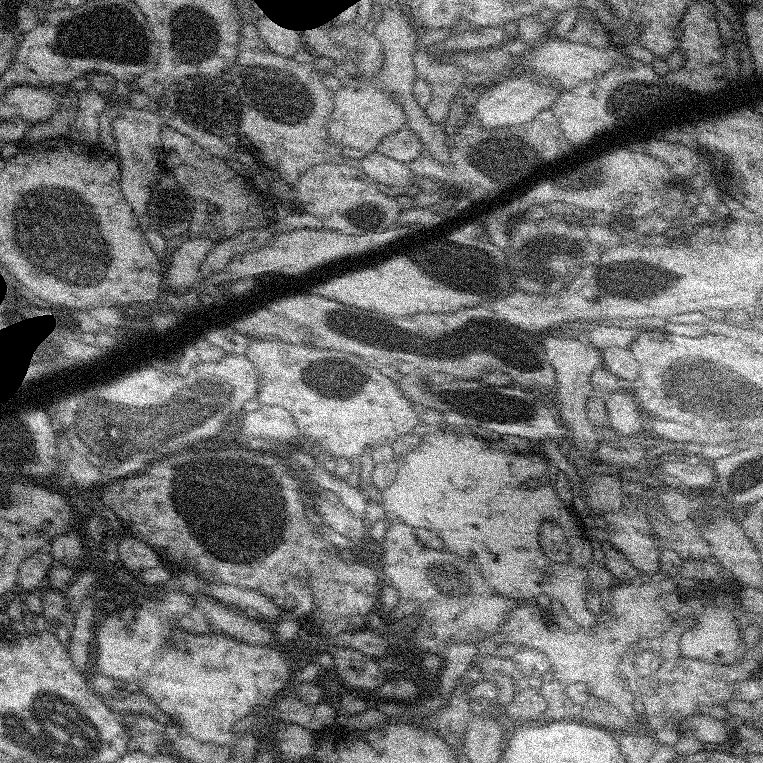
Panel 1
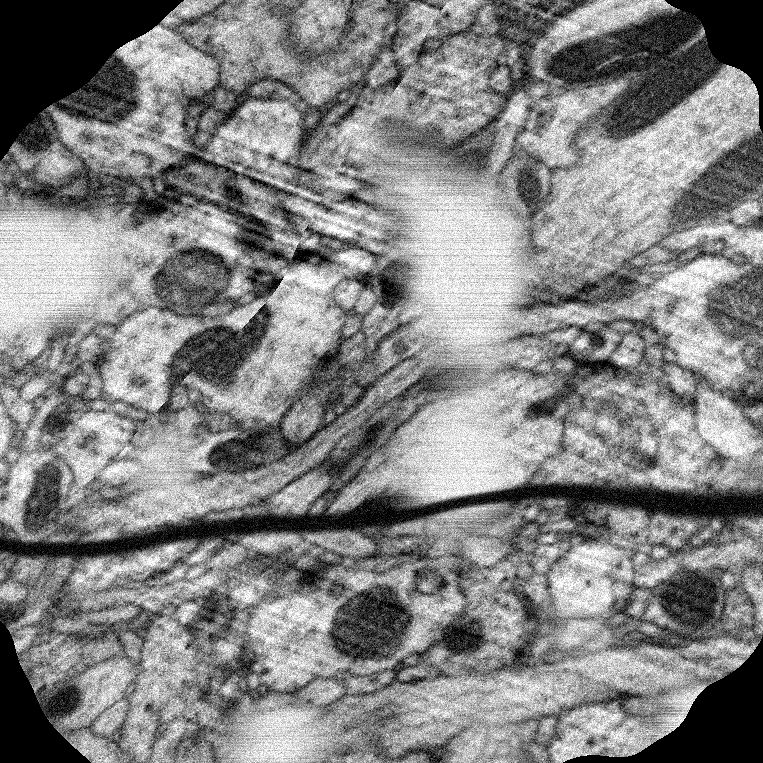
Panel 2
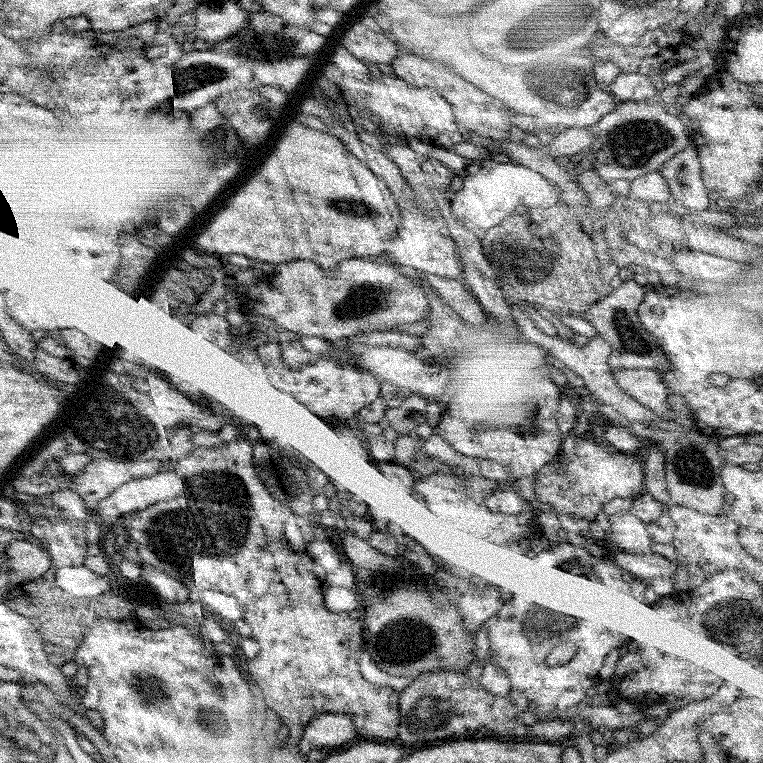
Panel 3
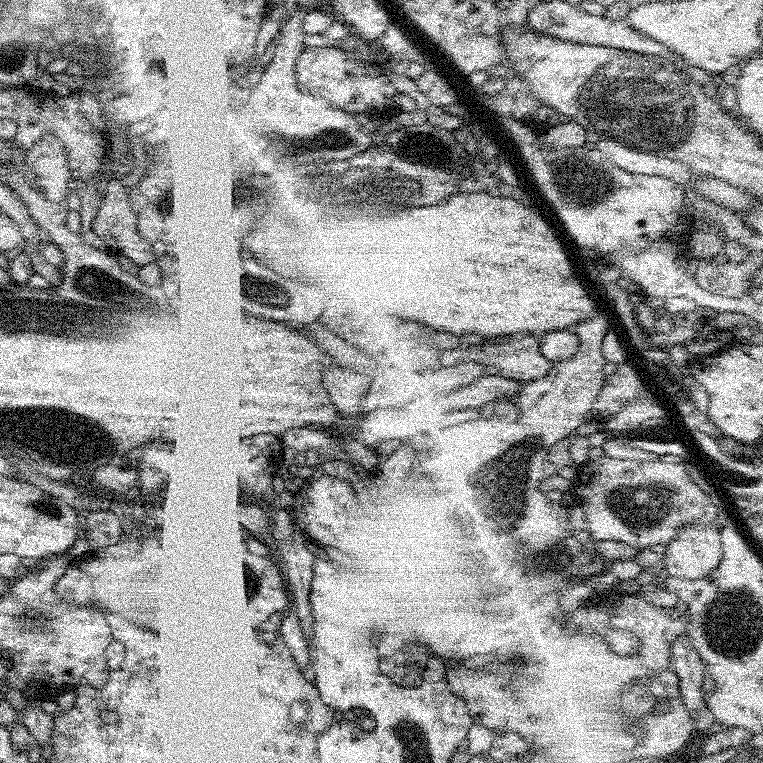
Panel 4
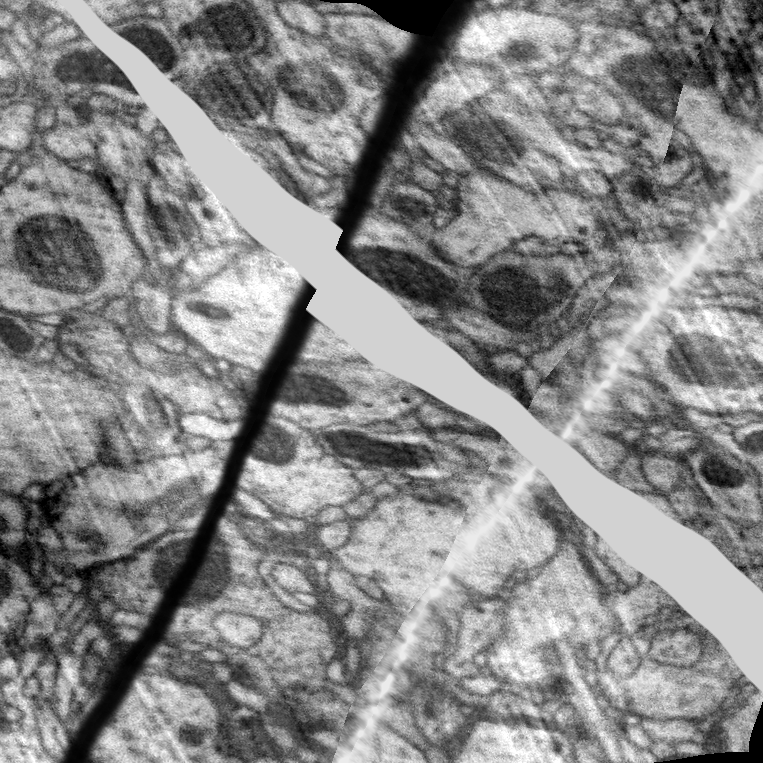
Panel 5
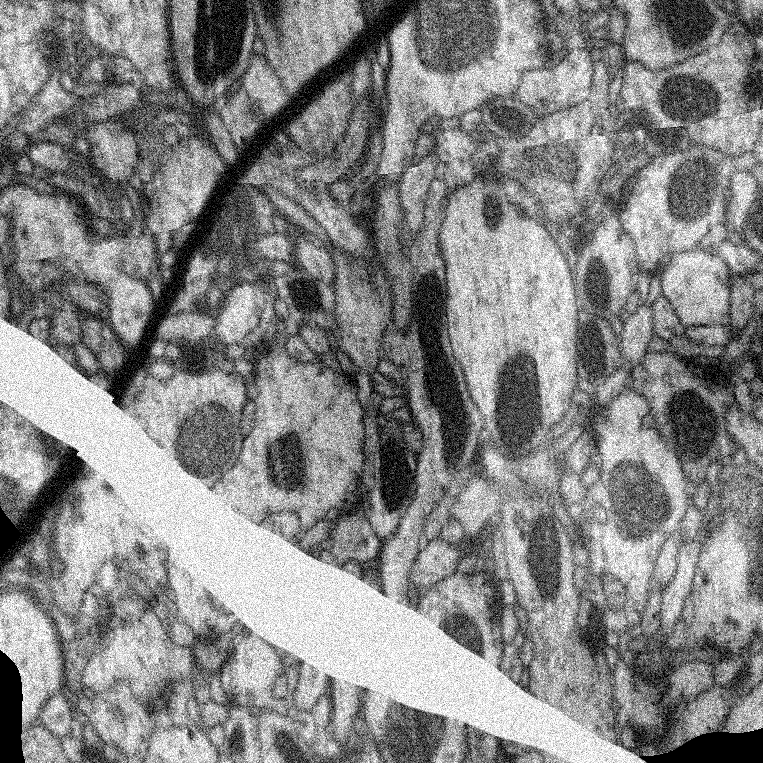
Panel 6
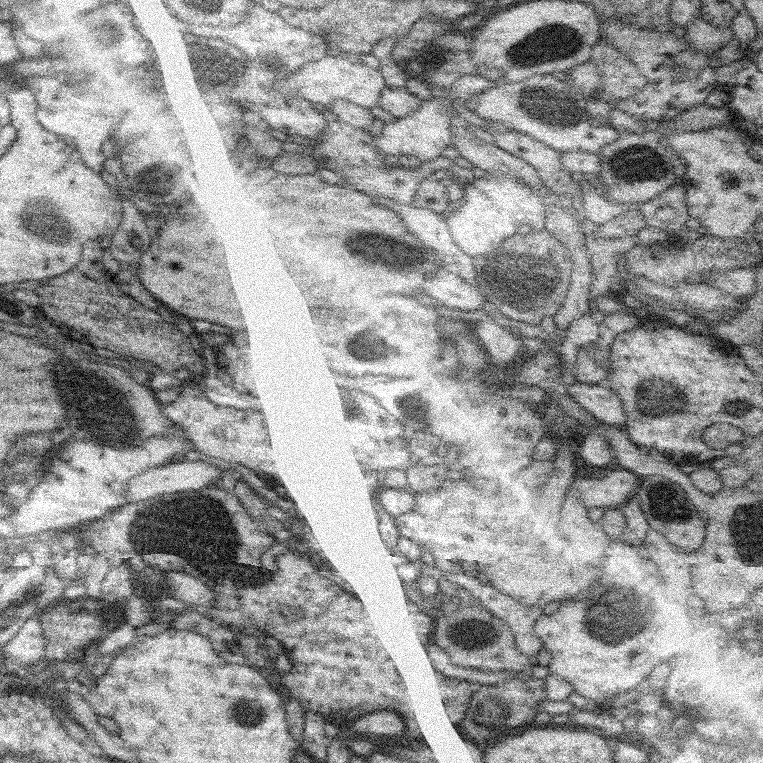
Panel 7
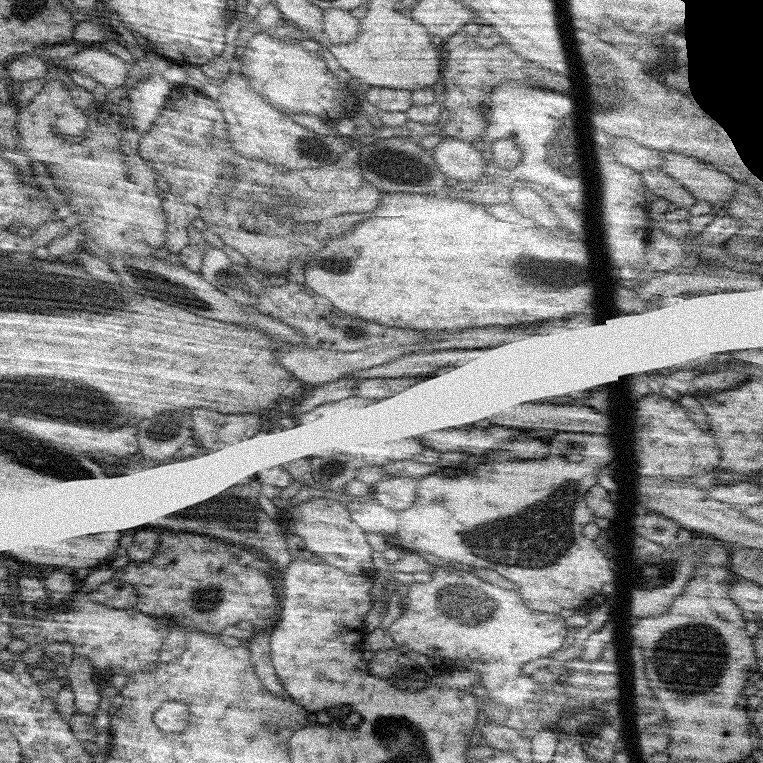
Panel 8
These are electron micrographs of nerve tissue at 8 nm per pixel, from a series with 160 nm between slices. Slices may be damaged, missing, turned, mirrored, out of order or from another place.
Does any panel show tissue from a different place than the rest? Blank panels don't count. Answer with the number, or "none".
none

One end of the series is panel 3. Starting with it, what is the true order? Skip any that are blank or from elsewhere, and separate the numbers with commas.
3, 7, 5, 1, 6, 2, 8, 4

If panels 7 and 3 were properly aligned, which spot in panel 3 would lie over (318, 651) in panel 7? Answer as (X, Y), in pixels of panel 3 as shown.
(278, 642)

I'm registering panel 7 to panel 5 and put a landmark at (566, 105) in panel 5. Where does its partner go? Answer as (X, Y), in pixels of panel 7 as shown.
(585, 87)

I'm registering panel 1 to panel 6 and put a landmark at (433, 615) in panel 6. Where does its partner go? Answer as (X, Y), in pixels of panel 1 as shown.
(668, 404)

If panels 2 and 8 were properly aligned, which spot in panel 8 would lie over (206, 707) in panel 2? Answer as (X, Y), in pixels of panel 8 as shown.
(704, 213)

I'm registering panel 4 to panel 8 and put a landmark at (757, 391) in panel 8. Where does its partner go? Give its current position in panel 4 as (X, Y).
(757, 359)

